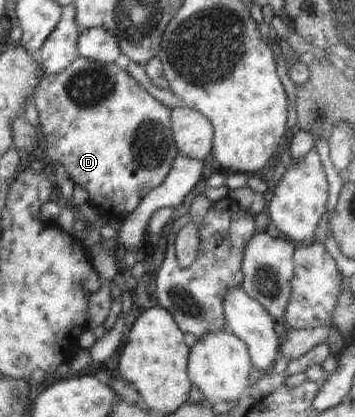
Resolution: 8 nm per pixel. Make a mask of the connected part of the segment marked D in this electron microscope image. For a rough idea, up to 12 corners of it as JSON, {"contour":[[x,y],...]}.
{"contour":[[79,57],[32,97],[45,161],[123,220],[179,155],[172,108]]}

